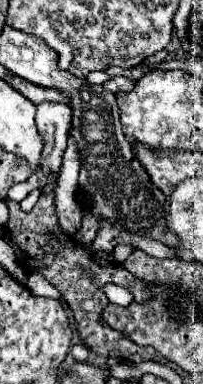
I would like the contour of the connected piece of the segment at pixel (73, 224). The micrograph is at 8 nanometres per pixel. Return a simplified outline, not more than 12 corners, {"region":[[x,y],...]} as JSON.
{"region":[[67,143],[55,187],[57,221],[65,233],[81,225],[75,201],[79,149]]}

